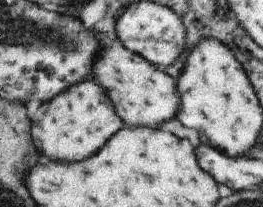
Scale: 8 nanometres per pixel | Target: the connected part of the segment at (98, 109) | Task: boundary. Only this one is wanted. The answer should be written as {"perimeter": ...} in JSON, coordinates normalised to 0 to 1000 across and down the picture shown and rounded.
{"perimeter":[[[319,382],[228,440],[205,478],[148,512],[118,575],[122,662],[160,749],[190,778],[281,787],[350,758],[380,710],[471,614],[464,575],[441,556],[426,483],[403,435],[361,386]]]}

